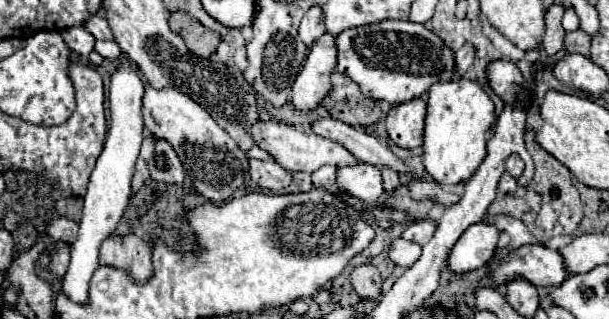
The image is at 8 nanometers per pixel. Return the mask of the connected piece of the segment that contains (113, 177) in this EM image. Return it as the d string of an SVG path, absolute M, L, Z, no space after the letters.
M123 59L117 67L117 71L111 75L111 87L109 87L109 109L111 109L111 125L107 133L105 147L97 159L97 165L89 177L87 193L85 193L85 205L83 205L83 217L79 223L79 237L71 245L71 263L63 279L63 291L67 297L75 303L87 301L87 289L89 279L93 271L99 267L99 245L105 237L109 237L117 225L119 219L125 213L125 207L129 203L131 193L131 177L135 169L135 161L139 157L141 141L143 141L143 119L141 119L141 99L143 99L143 81L139 77L137 65L129 59Z

